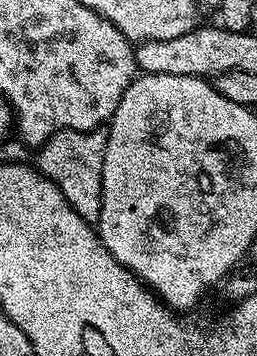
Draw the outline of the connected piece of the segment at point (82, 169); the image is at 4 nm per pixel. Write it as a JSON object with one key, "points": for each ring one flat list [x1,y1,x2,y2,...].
{"points":[[106,130,97,131,56,131,47,138,38,152,38,166,43,176,53,180,69,205,81,218,88,221,98,220,101,209,101,169,105,161]]}

